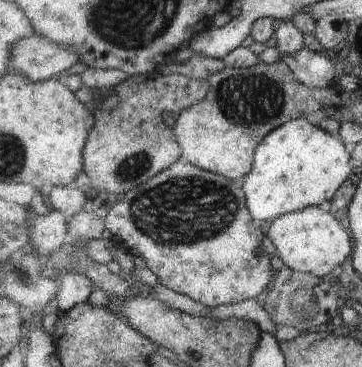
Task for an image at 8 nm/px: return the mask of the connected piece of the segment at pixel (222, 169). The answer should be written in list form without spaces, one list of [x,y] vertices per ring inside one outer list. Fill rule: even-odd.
[[[281,59],[272,64],[260,62],[249,69],[225,68],[212,75],[209,83],[207,99],[175,119],[174,135],[182,149],[182,157],[176,163],[196,165],[240,185],[253,171],[255,152],[272,131],[299,118],[318,126],[320,119],[334,111],[340,95],[334,84],[323,89],[302,84]]]

